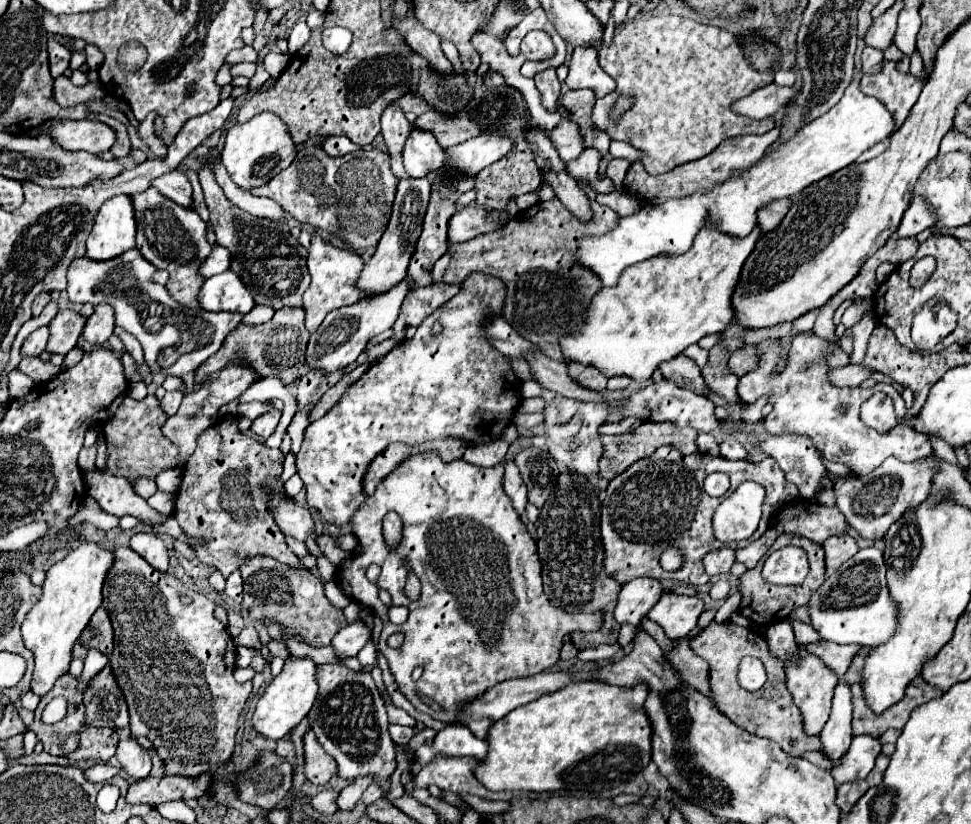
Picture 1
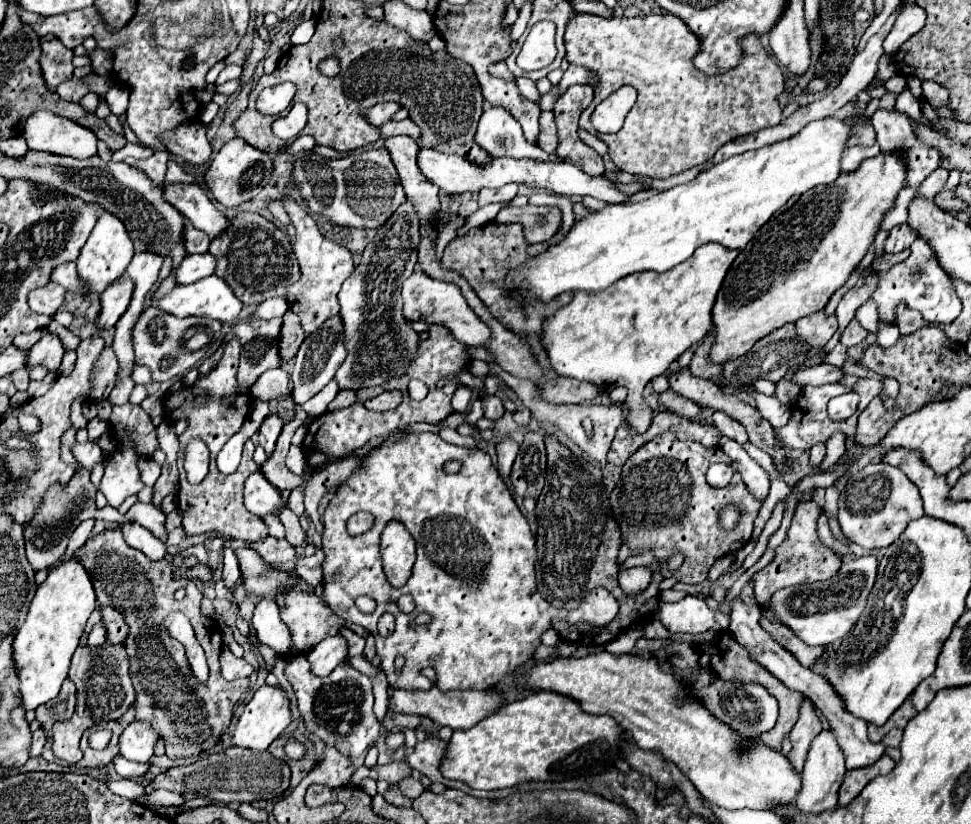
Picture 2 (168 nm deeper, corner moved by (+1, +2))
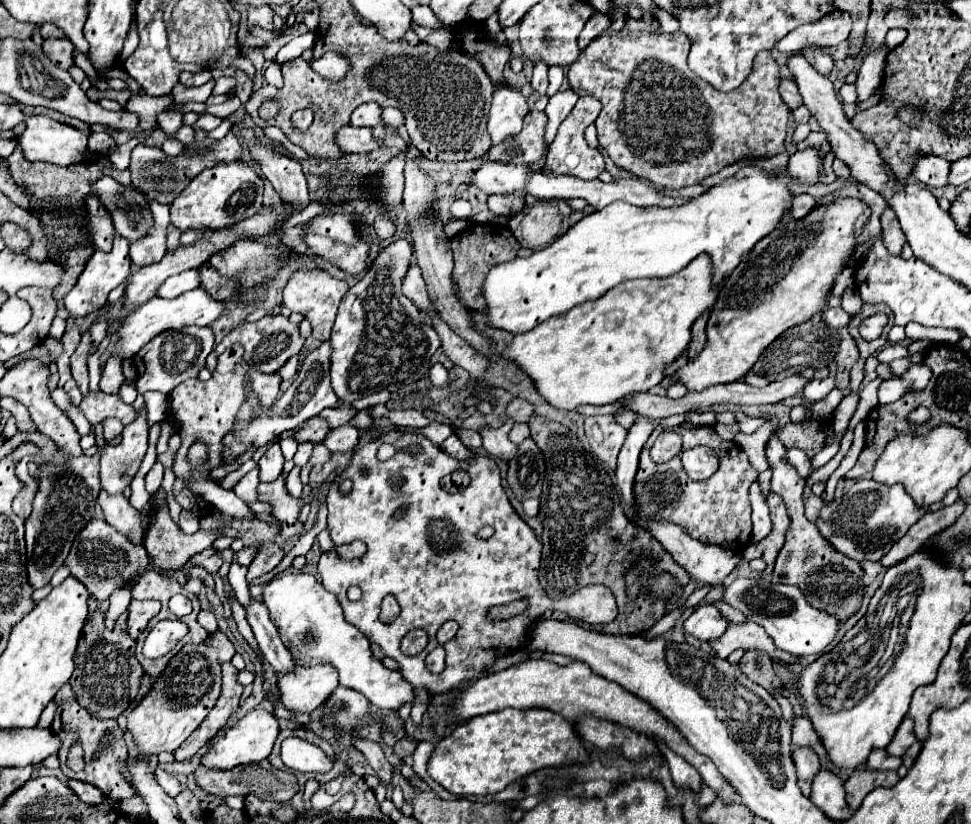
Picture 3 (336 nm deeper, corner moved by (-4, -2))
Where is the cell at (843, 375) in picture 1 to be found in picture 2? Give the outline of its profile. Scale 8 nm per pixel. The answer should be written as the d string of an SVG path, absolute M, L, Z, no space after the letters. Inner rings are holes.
M820 364L820 366L814 366L814 368L804 368L804 370L798 370L792 374L792 382L798 384L798 386L822 386L822 384L832 384L832 382L838 382L842 378L842 370L836 368L836 366L830 366L830 364Z

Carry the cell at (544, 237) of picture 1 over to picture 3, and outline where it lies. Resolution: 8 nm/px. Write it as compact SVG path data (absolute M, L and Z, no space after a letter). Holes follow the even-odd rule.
M471 224L463 232L451 238L451 252L455 258L453 280L457 282L457 294L465 307L471 308L474 312L486 312L485 299L482 295L485 276L497 264L517 258L519 248L521 244L511 234L511 230L503 224ZM489 258L497 258L497 260L489 260Z

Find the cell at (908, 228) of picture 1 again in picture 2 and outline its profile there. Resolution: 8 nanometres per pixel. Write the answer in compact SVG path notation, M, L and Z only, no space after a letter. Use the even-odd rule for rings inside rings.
M936 168L934 174L928 176L928 180L922 182L920 186L920 194L924 194L928 200L934 200L934 196L942 190L942 186L948 180L948 170L946 168Z

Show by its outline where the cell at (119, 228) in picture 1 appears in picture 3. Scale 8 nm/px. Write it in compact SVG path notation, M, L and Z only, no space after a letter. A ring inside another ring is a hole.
M115 236L113 240L113 250L107 254L107 252L101 252L101 250L95 250L91 254L91 258L87 260L87 266L85 270L81 272L77 284L73 286L73 290L63 298L65 302L65 308L69 310L69 314L73 318L79 318L79 316L87 316L91 312L97 312L101 306L105 306L107 302L107 294L117 288L119 284L125 282L125 278L131 274L131 256L129 256L129 242L123 238L123 236Z

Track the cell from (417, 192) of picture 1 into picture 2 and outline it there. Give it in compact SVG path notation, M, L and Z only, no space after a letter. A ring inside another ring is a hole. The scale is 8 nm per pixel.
M404 202L384 226L376 230L376 236L368 242L364 248L362 260L356 266L356 270L350 274L350 278L342 284L342 290L338 292L338 304L340 304L340 316L342 316L342 326L344 326L344 340L346 340L346 360L334 374L334 380L338 382L340 390L360 390L366 386L382 386L386 380L402 376L406 368L410 366L410 360L414 360L420 334L412 328L412 324L402 316L402 284L404 280L414 272L416 266L416 256L418 256L418 234L420 222L414 206L410 202Z

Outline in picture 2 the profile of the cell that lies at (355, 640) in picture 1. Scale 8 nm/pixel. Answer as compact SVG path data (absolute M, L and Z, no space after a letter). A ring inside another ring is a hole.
M330 636L322 640L318 646L314 646L306 654L306 660L310 662L310 672L314 672L314 676L328 676L346 658L346 654L348 654L346 638Z

